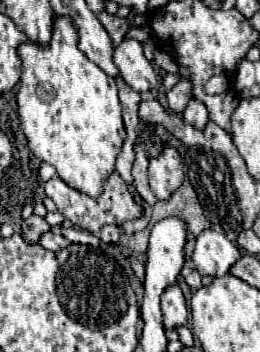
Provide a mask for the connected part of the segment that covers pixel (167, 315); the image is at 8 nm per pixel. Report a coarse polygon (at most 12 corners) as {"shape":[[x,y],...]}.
{"shape":[[177,285],[161,297],[167,331],[187,323],[187,305]]}

